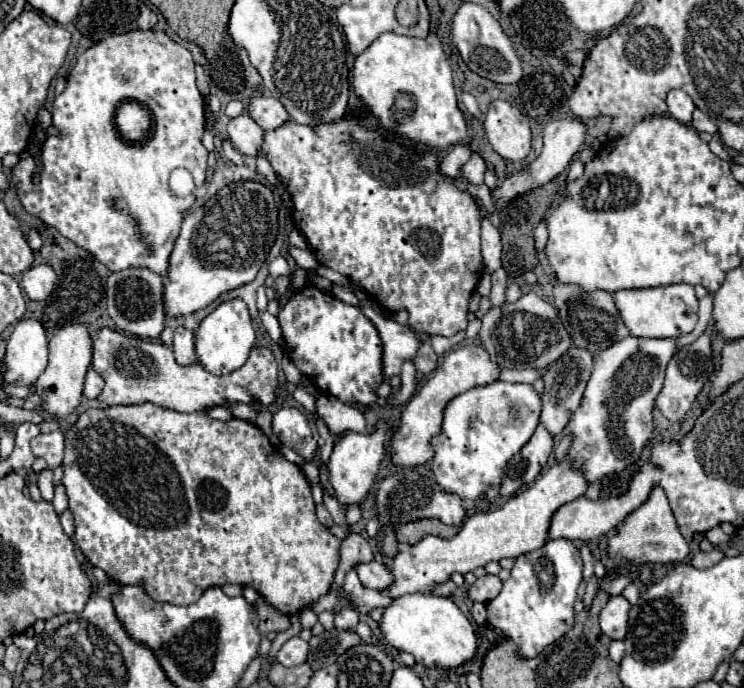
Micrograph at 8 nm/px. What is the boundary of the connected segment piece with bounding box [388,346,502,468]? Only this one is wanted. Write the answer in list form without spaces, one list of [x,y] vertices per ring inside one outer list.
[[[464,346],[464,348],[452,350],[444,358],[442,366],[432,374],[432,378],[428,378],[426,384],[404,406],[402,416],[400,416],[400,426],[396,430],[398,436],[392,436],[390,446],[388,446],[392,464],[408,466],[408,468],[426,464],[434,454],[430,450],[430,438],[434,434],[438,434],[438,430],[442,430],[442,412],[444,412],[446,404],[454,396],[458,396],[474,386],[484,386],[484,384],[490,384],[492,380],[498,380],[500,370],[502,370],[500,366],[494,366],[494,362],[490,362],[490,358],[482,346]]]

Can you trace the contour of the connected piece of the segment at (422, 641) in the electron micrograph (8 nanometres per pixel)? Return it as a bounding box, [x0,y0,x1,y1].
[380,594,478,668]

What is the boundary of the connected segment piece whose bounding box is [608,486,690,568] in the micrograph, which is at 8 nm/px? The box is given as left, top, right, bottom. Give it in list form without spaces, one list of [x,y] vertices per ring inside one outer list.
[[[654,486],[650,496],[642,506],[638,506],[620,526],[620,532],[608,540],[608,554],[616,562],[618,568],[626,568],[626,560],[630,560],[632,566],[642,564],[670,564],[670,562],[682,562],[688,556],[688,542],[682,538],[674,514],[670,510],[668,498],[662,490],[662,486]]]

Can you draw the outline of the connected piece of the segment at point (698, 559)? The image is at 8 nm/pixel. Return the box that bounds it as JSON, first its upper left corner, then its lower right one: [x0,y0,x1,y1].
[692,548,724,568]

